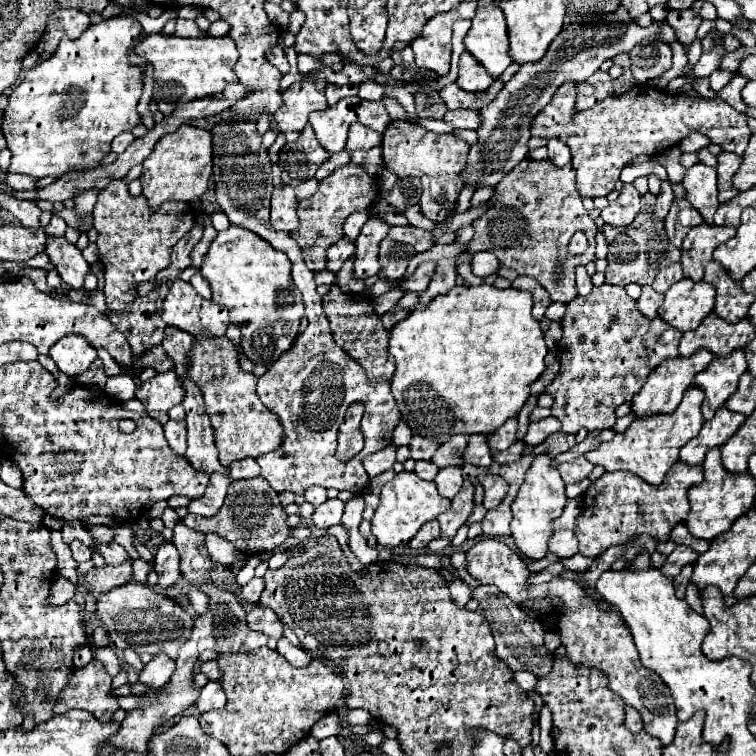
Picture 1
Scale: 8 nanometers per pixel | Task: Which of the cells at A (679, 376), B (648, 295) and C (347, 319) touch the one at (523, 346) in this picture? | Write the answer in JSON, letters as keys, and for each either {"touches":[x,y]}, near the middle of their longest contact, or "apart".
{"A":"apart","B":"apart","C":{"touches":[389,355]}}

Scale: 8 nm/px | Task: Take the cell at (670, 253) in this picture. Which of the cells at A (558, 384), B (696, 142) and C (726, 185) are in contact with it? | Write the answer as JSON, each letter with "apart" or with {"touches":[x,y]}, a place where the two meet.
{"A":{"touches":[614,284]},"B":"apart","C":"apart"}

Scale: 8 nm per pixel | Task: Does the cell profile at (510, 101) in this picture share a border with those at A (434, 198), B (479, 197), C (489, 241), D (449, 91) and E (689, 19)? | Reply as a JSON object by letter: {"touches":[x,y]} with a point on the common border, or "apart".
{"A":{"touches":[465,167]},"B":{"touches":[486,185]},"C":{"touches":[511,170]},"D":{"touches":[494,98]},"E":{"touches":[673,30]}}

